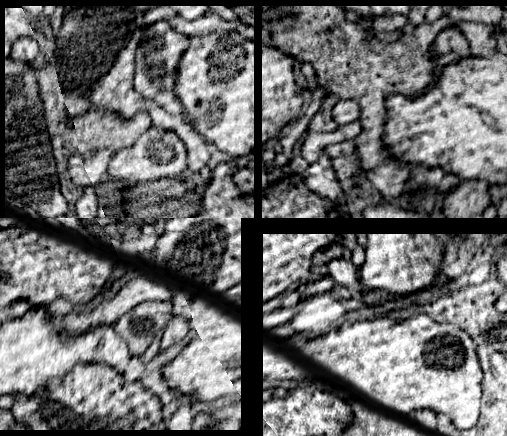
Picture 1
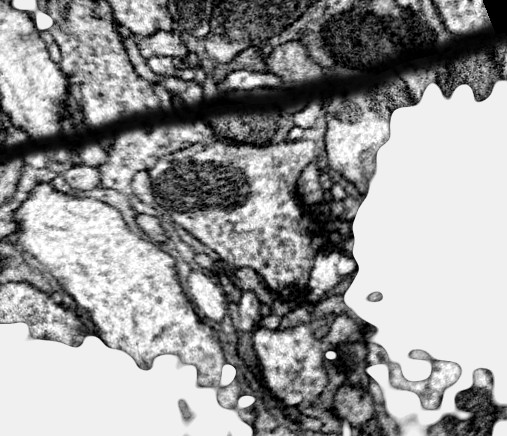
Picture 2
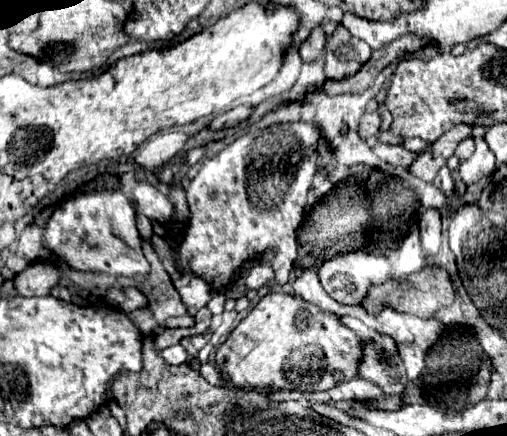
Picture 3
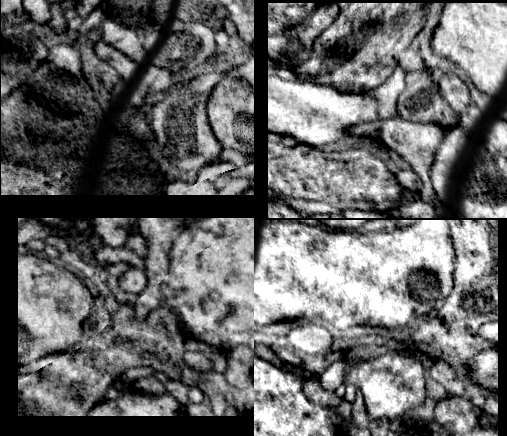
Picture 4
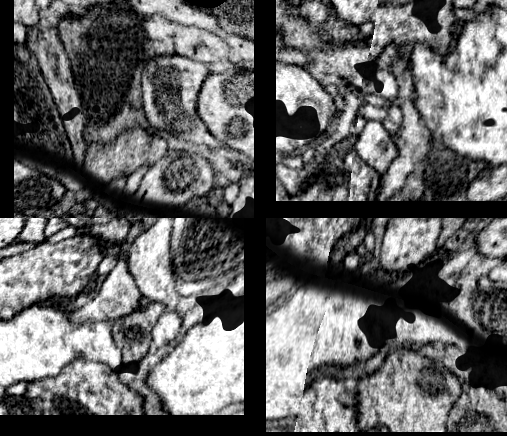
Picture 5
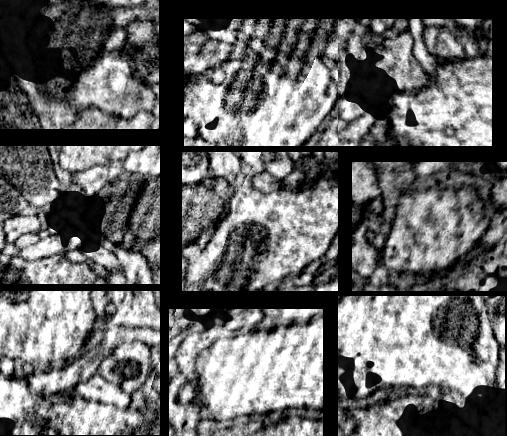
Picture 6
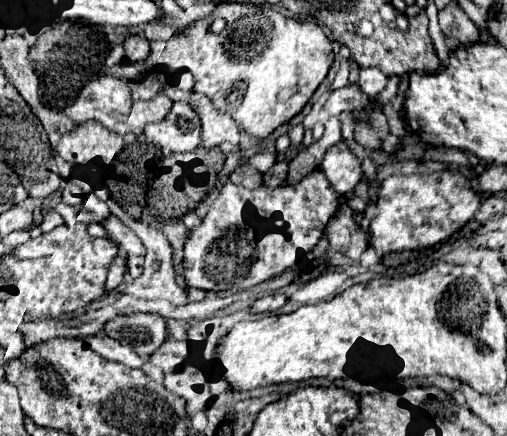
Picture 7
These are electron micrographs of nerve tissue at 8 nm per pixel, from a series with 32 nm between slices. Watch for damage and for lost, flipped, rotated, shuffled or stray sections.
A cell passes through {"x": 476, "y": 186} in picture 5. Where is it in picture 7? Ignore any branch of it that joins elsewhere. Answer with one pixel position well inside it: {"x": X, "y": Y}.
{"x": 498, "y": 178}

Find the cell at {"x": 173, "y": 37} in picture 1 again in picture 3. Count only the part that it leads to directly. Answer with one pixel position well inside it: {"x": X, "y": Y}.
{"x": 382, "y": 365}

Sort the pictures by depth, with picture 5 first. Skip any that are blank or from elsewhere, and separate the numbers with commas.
5, 4, 2, 1, 3, 6, 7

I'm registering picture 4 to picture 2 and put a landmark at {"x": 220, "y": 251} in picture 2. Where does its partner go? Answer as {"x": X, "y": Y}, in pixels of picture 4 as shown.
{"x": 274, "y": 373}

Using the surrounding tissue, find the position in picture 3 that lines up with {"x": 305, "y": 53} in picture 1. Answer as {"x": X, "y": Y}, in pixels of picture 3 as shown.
{"x": 221, "y": 396}

